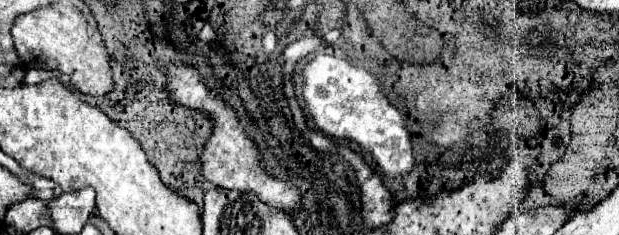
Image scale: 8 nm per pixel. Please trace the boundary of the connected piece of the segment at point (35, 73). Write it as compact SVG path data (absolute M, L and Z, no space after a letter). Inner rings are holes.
M28 70L24 82L40 84L40 82L44 82L48 78L58 78L58 76L60 76L60 72L52 72L52 70Z

